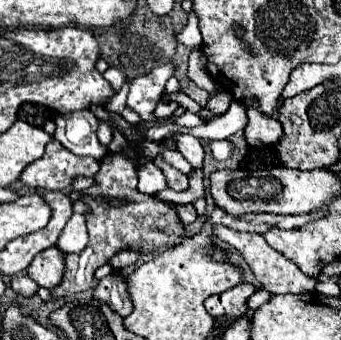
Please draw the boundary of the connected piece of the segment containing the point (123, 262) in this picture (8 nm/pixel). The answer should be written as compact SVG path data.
M120 251L110 259L110 265L116 269L132 269L132 265L138 261L138 253L134 251Z

